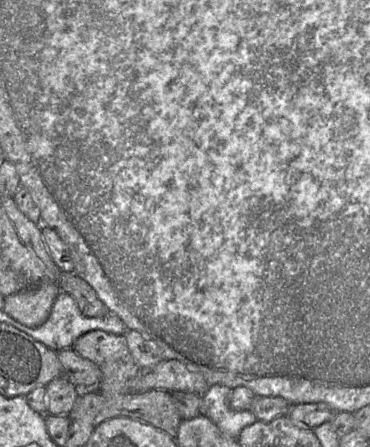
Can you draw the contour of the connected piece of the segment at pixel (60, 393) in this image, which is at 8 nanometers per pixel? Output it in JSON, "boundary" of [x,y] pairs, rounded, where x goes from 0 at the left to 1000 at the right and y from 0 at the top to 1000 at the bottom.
{"boundary":[[[176,839],[149,846],[122,864],[124,924],[184,928],[211,884],[214,868]]]}

